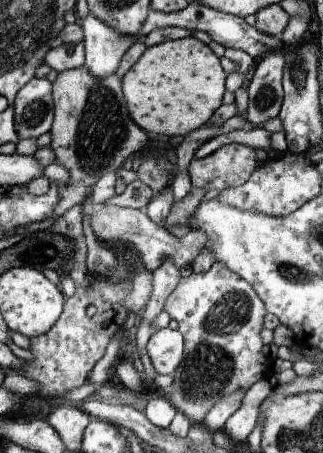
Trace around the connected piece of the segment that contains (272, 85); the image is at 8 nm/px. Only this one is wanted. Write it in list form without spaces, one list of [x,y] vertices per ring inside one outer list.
[[[269,51],[258,61],[248,85],[248,108],[244,119],[262,128],[263,123],[278,117],[284,99],[284,51]]]

